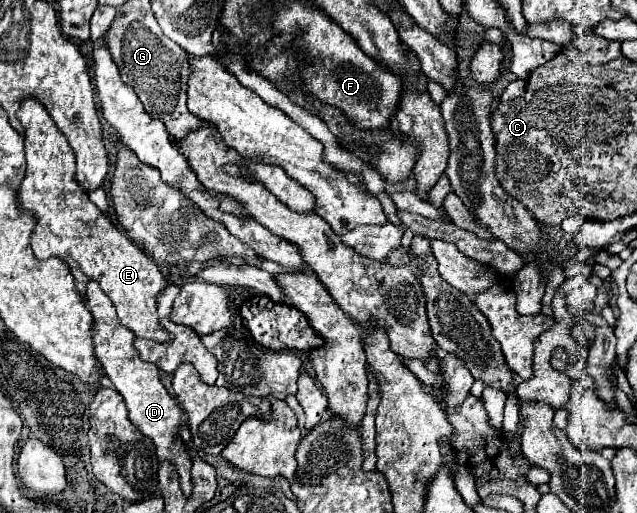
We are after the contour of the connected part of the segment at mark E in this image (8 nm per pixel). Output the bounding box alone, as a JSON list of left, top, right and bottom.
[17,98,171,342]

